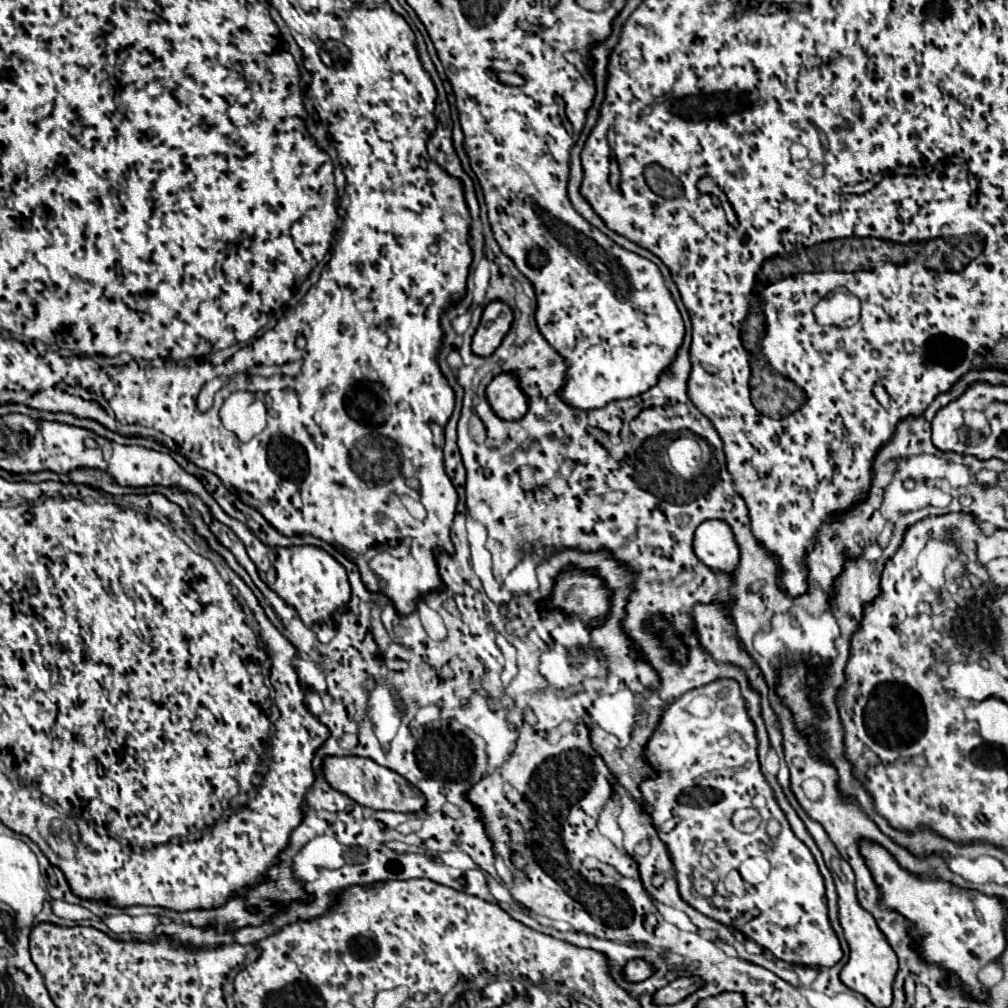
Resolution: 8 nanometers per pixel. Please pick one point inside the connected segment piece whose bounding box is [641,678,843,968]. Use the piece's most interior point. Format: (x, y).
(707, 756)

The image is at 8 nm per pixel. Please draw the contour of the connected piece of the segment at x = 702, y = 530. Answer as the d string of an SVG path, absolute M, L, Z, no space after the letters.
M705 520L697 526L693 538L697 558L711 570L733 574L739 566L739 544L731 526L723 520Z

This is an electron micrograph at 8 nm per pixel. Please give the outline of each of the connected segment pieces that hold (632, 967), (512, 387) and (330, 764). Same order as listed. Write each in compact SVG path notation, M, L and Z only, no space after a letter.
M635 958L627 964L625 968L625 978L629 982L643 982L647 980L649 976L653 974L653 966L647 962L647 960L641 960L641 958Z
M499 374L487 386L487 402L503 420L519 420L527 412L527 396L513 374Z
M343 756L343 758L325 758L325 778L327 782L359 802L361 806L369 806L373 810L393 810L393 812L421 812L427 804L423 792L407 782L397 772L379 766L369 758L359 756Z

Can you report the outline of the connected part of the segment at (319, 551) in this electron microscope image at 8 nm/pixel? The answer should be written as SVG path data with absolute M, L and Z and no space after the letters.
M215 516L215 518L223 524L227 524L241 538L241 542L247 548L249 558L259 568L261 580L267 582L267 586L271 590L275 590L289 606L293 606L307 626L335 618L345 608L345 604L349 602L351 588L349 588L349 582L347 582L347 572L323 548L309 546L309 544L287 546L287 548L267 546L251 532L251 528L247 528L247 524L239 522L231 516Z

